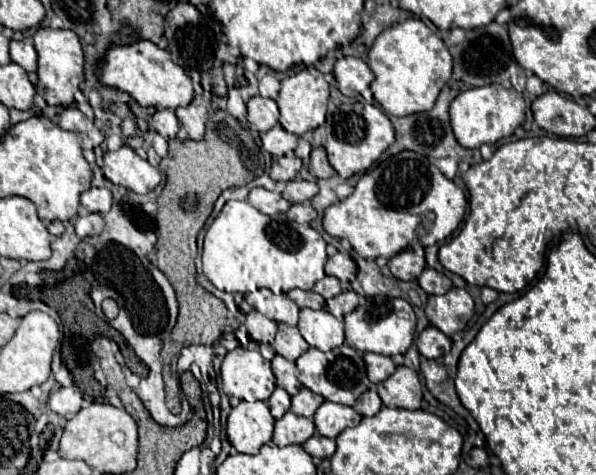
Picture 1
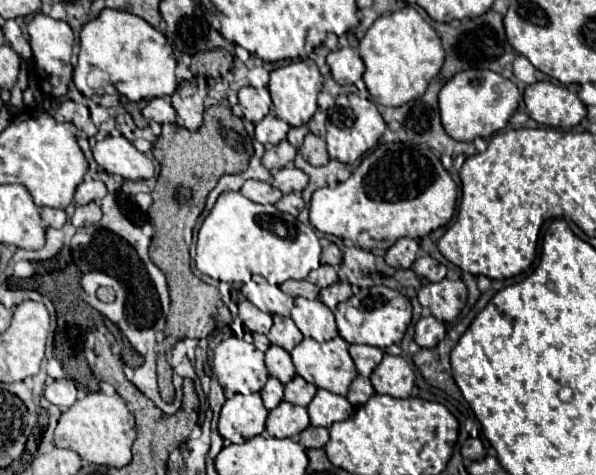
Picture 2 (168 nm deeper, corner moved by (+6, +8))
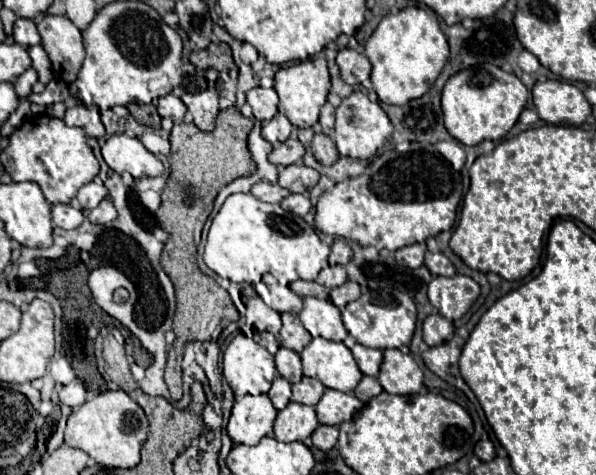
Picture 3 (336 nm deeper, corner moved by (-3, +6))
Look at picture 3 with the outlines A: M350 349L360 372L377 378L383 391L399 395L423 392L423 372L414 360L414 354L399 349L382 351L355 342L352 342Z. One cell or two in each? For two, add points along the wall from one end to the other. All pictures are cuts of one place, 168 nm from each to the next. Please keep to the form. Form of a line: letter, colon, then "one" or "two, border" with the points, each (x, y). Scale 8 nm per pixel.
A: two, border (383, 351), (380, 364), (377, 377)

